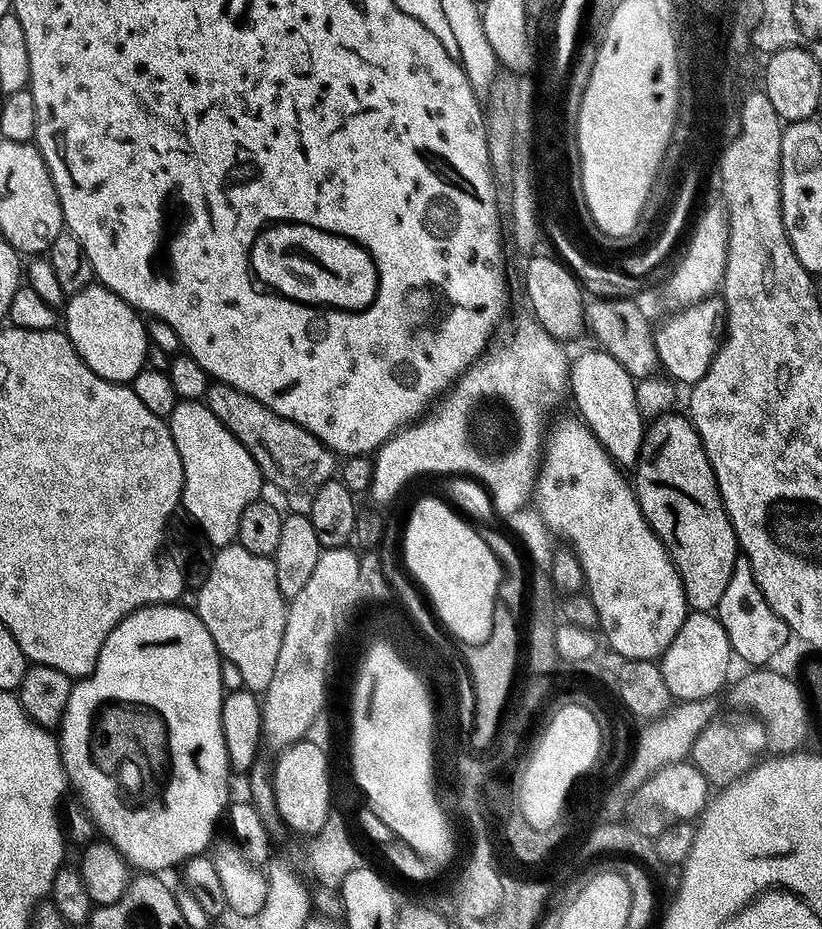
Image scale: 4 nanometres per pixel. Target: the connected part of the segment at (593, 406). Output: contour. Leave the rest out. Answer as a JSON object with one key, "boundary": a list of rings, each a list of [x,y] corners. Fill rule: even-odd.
{"boundary":[[[603,351],[588,352],[571,361],[568,383],[570,400],[576,403],[579,419],[588,425],[596,440],[621,469],[628,470],[635,465],[640,453],[640,441],[644,438],[645,421],[635,402],[633,381],[626,369],[614,357]]]}

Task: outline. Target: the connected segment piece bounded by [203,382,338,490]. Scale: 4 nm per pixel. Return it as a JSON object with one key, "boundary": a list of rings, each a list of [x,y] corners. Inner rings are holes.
{"boundary":[[[219,382],[209,383],[203,403],[208,405],[208,409],[246,446],[250,458],[258,466],[261,477],[268,480],[276,488],[286,488],[285,490],[304,490],[309,486],[323,484],[324,481],[333,479],[338,472],[338,456],[332,449],[323,444],[310,430],[295,424],[293,420],[282,418],[274,414],[262,402],[250,398],[250,394],[242,394],[229,384]]]}

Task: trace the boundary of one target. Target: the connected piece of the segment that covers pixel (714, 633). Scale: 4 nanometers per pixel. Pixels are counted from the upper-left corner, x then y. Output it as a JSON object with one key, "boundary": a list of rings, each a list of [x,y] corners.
{"boundary":[[[692,612],[685,616],[678,634],[674,634],[674,642],[670,642],[664,655],[660,657],[658,665],[661,670],[662,678],[665,679],[669,692],[677,701],[680,702],[704,702],[712,696],[728,680],[728,667],[734,664],[730,638],[726,638],[726,630],[722,622],[716,619],[711,612]]]}

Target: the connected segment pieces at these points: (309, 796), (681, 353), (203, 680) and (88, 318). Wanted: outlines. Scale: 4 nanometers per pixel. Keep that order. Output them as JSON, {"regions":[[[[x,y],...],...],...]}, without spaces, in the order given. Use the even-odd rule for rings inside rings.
{"regions":[[[[307,738],[299,740],[279,753],[272,774],[276,788],[278,810],[289,829],[315,834],[333,811],[332,784],[328,781],[328,756],[323,747],[314,745]]],[[[707,298],[676,311],[680,312],[674,313],[661,328],[655,329],[657,358],[659,367],[673,381],[691,386],[699,382],[702,374],[706,374],[714,354],[720,348],[720,341],[726,331],[724,301],[720,298]]],[[[153,604],[147,608],[136,609],[122,622],[118,622],[118,626],[114,626],[110,638],[106,638],[102,646],[94,670],[90,675],[73,683],[70,702],[66,702],[66,714],[58,729],[60,757],[64,763],[64,772],[68,775],[69,785],[80,791],[85,802],[83,805],[96,824],[99,835],[115,845],[133,869],[144,874],[160,874],[163,873],[163,868],[172,868],[175,864],[183,865],[190,857],[207,853],[217,835],[216,823],[219,820],[221,823],[230,804],[230,769],[226,738],[222,734],[222,702],[226,695],[224,676],[220,673],[222,657],[216,649],[214,638],[210,638],[210,630],[206,630],[195,611],[191,607],[180,607],[176,604]]],[[[93,282],[82,291],[71,293],[62,308],[62,324],[70,342],[94,374],[116,384],[128,384],[146,366],[149,338],[145,321],[141,313],[109,288]]]]}

